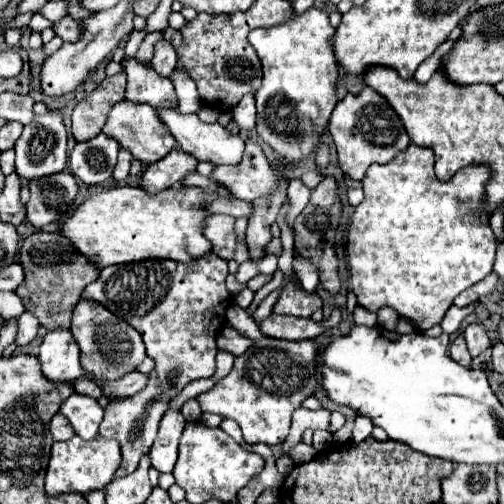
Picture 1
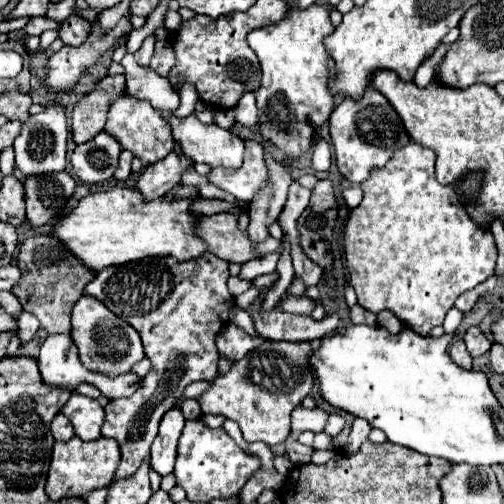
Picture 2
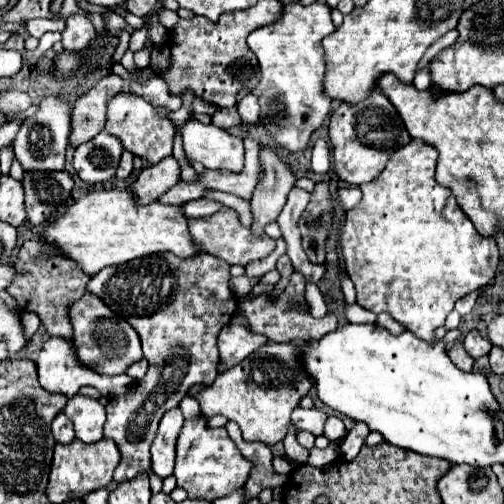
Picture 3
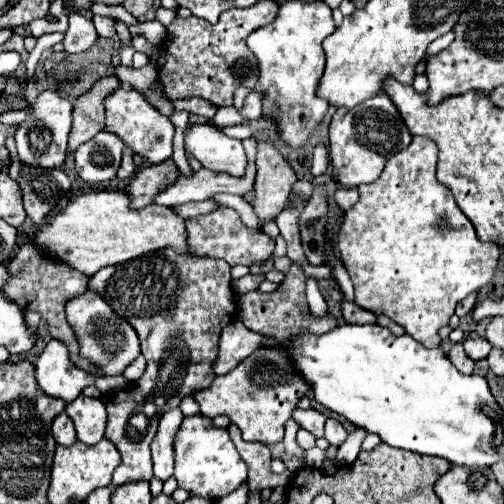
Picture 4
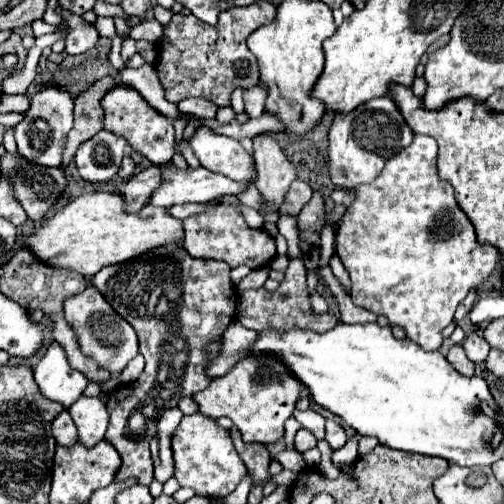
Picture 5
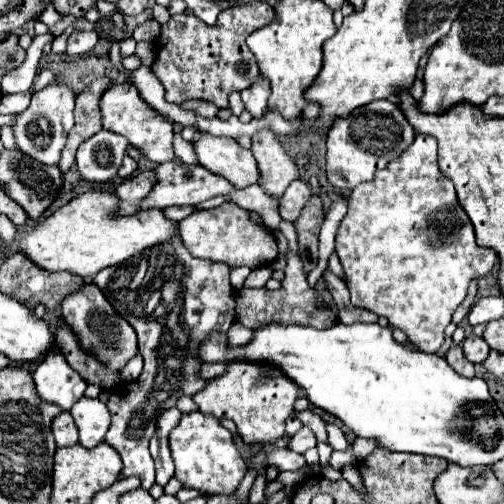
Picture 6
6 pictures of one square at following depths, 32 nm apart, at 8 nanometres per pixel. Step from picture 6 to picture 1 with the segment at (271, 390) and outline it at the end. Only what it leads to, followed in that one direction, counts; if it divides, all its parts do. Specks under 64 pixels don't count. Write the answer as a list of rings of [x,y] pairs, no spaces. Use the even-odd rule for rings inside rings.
[[[236,302],[230,304],[226,318],[242,336],[250,338],[254,344],[234,360],[234,368],[226,378],[222,378],[212,390],[198,394],[196,400],[202,412],[212,412],[236,420],[248,444],[256,442],[264,442],[268,446],[282,444],[290,430],[292,412],[298,410],[302,402],[308,396],[312,396],[318,388],[316,340],[290,342],[264,336],[258,324]]]

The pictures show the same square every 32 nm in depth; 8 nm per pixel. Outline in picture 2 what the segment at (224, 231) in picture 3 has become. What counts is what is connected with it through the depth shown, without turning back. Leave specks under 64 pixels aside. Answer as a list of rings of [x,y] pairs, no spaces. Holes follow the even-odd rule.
[[[224,212],[204,216],[204,220],[200,220],[200,224],[196,226],[196,232],[206,240],[208,250],[226,262],[244,264],[252,258],[260,258],[278,250],[280,240],[274,238],[268,238],[264,244],[254,246],[236,222],[238,218],[234,214]]]

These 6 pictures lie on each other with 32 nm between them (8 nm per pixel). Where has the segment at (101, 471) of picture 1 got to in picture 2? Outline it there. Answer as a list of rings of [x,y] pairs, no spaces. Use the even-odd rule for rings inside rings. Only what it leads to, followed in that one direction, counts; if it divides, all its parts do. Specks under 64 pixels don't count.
[[[74,436],[68,442],[54,442],[52,462],[46,478],[46,494],[52,500],[60,500],[64,496],[86,496],[92,490],[106,488],[114,480],[114,472],[120,464],[120,448],[116,440],[98,438],[94,442],[84,442]]]

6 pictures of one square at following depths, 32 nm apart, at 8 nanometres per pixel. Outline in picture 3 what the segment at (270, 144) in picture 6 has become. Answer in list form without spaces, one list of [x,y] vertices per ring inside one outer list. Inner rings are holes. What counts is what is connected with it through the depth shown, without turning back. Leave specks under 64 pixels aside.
[[[262,146],[262,180],[250,200],[254,222],[250,226],[256,238],[266,236],[264,226],[274,222],[286,204],[286,196],[294,186],[296,178],[292,176],[288,164],[276,156],[276,152],[268,146]]]

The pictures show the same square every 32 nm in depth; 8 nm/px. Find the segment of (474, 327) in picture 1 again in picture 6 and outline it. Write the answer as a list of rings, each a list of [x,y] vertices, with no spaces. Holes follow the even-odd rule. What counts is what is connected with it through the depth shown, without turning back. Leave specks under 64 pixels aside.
[[[478,334],[466,336],[464,342],[462,342],[462,348],[464,348],[466,358],[468,358],[470,362],[474,362],[474,364],[482,364],[482,362],[486,360],[488,352],[490,352],[490,346],[488,346],[486,340],[484,340],[482,336],[478,336]]]

